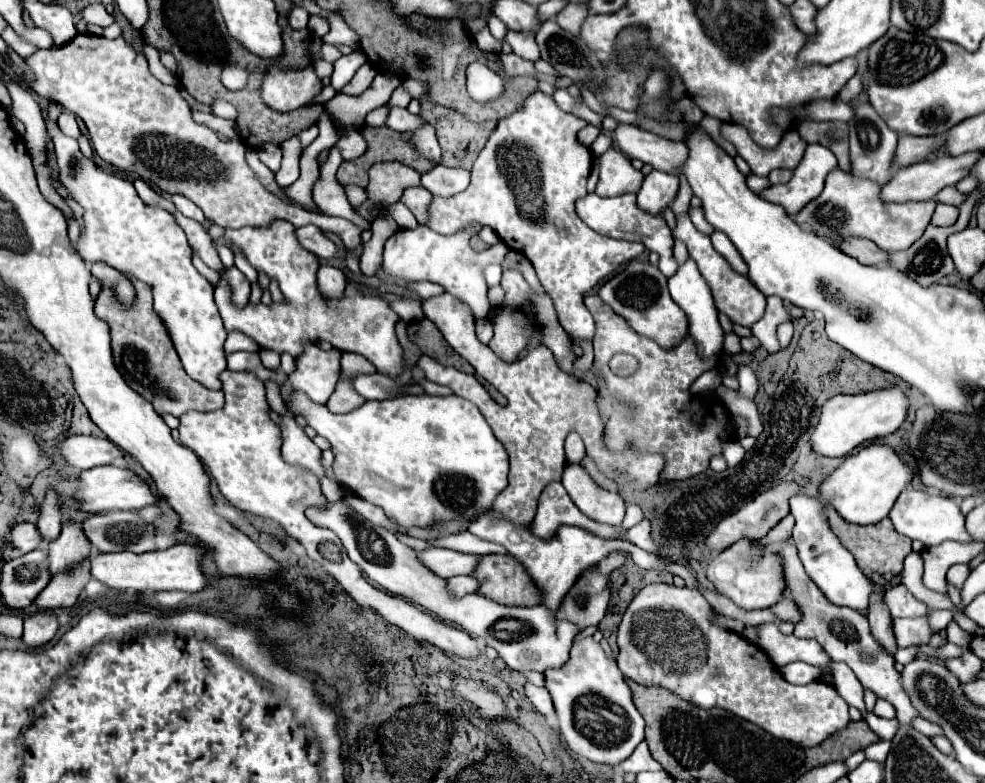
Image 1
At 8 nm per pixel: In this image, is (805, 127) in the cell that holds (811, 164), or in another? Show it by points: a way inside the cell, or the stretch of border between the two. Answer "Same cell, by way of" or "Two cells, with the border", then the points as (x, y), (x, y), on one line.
Two cells, with the border (809, 144), (818, 143), (823, 144), (826, 148), (830, 148), (838, 159), (839, 169)

